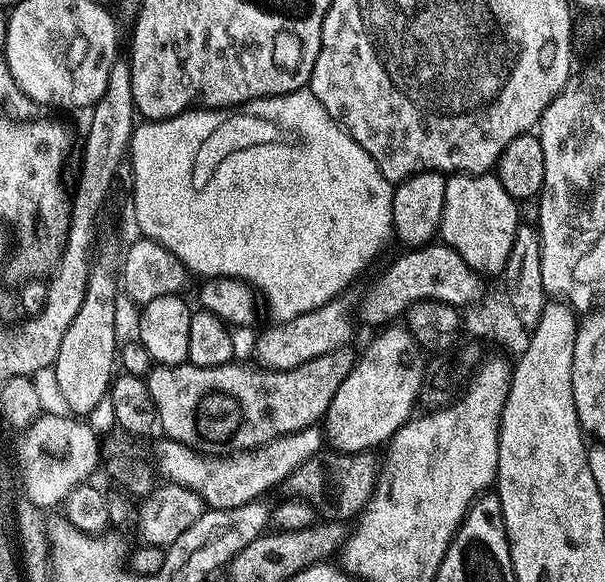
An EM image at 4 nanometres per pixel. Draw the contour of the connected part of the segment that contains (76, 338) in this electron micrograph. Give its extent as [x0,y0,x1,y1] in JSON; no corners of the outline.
[55,267,118,418]

